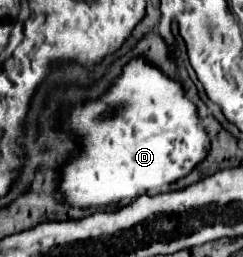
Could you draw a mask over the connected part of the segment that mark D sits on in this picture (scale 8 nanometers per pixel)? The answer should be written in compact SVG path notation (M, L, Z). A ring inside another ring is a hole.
M144 57L130 61L124 67L122 77L116 79L112 89L98 101L86 103L84 107L72 107L68 111L66 129L74 131L82 143L82 151L72 159L60 175L58 195L60 201L70 207L96 207L116 201L134 201L144 193L154 193L162 185L174 183L188 175L204 157L208 147L208 135L196 115L196 105L188 101L182 87L160 73Z

